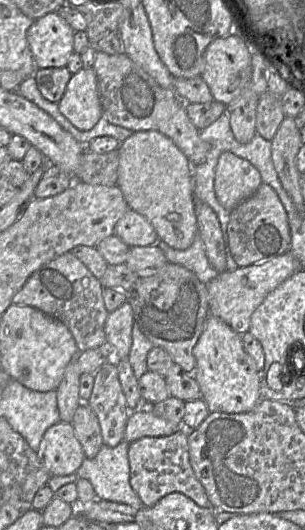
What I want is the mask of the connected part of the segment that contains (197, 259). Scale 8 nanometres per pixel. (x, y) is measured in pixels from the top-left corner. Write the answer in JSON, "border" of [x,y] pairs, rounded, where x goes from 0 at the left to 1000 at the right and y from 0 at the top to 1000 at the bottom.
{"border":[[[652,436],[630,462],[607,472],[584,472],[518,453],[515,460],[531,470],[544,489],[557,496],[593,500],[630,511],[656,532],[675,536],[702,526],[718,515],[689,500]]]}

